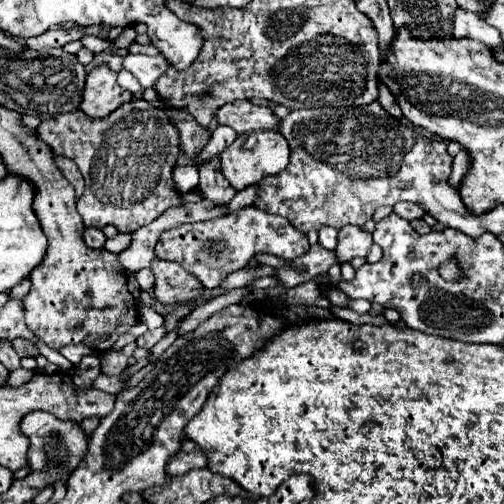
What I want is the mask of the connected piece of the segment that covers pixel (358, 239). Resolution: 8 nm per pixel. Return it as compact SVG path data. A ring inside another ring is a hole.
M345 226L339 230L339 244L337 244L337 256L341 256L341 262L349 262L355 256L367 256L373 244L371 232L365 232L359 226Z

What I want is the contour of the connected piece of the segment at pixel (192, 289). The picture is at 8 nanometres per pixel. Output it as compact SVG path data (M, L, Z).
M155 258L151 270L155 274L155 296L161 304L187 304L203 296L203 284L181 266Z

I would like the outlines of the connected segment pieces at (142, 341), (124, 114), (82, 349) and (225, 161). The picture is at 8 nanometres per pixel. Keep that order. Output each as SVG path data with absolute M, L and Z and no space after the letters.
M165 326L155 328L155 330L147 330L145 334L141 334L141 336L137 338L137 346L143 346L143 348L149 348L149 350L151 350L165 334L167 334L167 332L165 332Z
M133 98L131 102L119 106L105 118L91 118L83 110L73 110L65 116L55 116L41 122L35 130L37 140L45 142L55 156L67 156L75 160L83 178L85 178L85 192L77 200L77 212L83 218L85 226L105 228L107 224L117 226L121 232L135 232L137 228L153 222L161 212L171 206L179 206L179 192L171 180L177 154L179 154L179 136L165 112L153 108L143 98Z
M83 344L67 345L59 350L73 365L79 364L81 358L87 354L95 354L95 352Z
M253 130L239 134L237 140L221 154L221 172L231 182L231 186L239 190L263 180L265 176L275 176L277 172L283 172L289 164L289 156L291 156L291 148L281 132Z

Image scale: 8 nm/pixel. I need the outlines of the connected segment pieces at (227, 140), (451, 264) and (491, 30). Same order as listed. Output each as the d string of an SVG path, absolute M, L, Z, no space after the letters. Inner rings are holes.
M217 126L217 128L213 130L213 140L209 140L209 144L203 148L201 158L207 160L209 156L221 154L221 152L235 140L235 136L237 136L237 134L233 132L233 128L229 128L229 126Z
M455 258L443 262L441 268L439 268L439 272L441 272L441 276L443 276L445 280L455 280L455 282L461 280L461 276L465 276L465 274L461 272L461 268L457 266L457 260L455 260Z
M457 8L457 14L453 18L455 24L455 32L453 36L459 38L467 38L467 40L477 40L484 43L489 48L494 48L500 44L500 34L495 27L489 25L479 14L471 14L471 12L461 12Z

